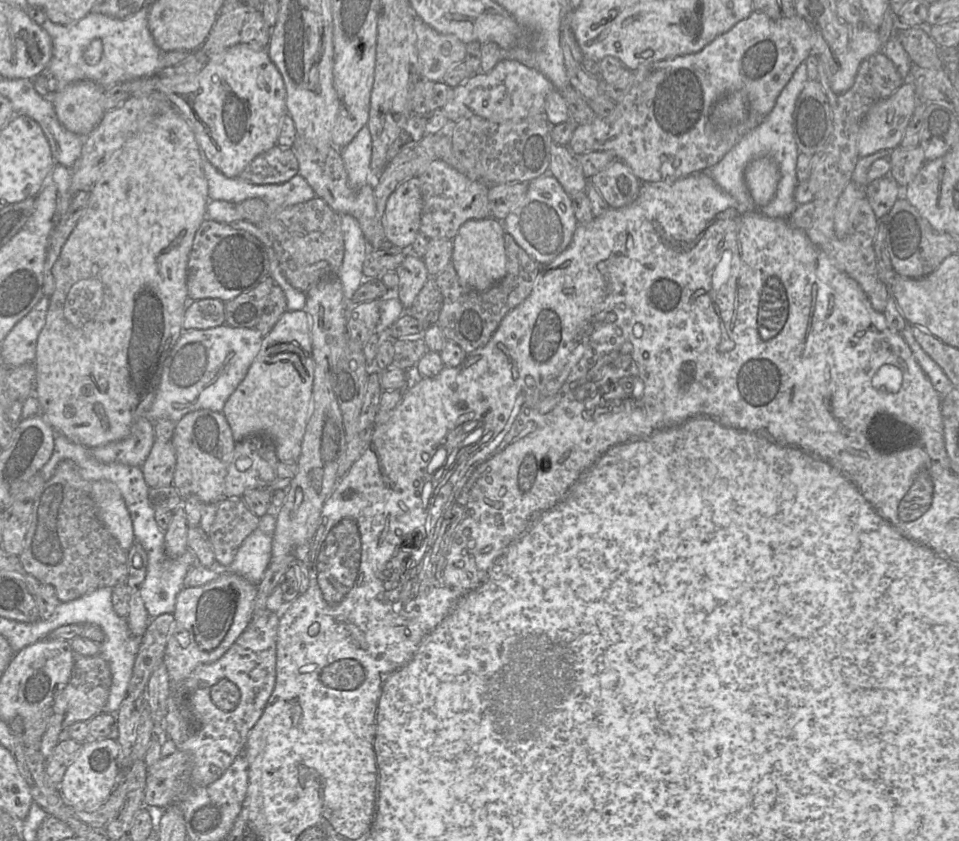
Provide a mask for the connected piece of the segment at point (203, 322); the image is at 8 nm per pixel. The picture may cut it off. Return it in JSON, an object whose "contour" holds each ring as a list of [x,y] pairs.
{"contour":[[[205,298],[189,301],[183,319],[183,329],[208,329],[225,324],[225,303]]]}

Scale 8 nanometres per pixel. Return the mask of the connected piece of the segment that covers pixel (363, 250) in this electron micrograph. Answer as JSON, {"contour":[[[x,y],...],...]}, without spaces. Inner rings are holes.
{"contour":[[[349,214],[341,215],[341,229],[344,239],[344,257],[337,272],[346,301],[351,302],[354,293],[365,280],[363,263],[369,249],[358,221]]]}

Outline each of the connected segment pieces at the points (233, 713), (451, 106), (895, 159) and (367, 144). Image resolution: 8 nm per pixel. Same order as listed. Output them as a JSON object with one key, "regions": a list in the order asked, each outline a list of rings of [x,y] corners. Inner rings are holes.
{"regions":[[[[265,609],[256,616],[245,631],[237,638],[226,653],[217,661],[199,665],[187,678],[172,683],[167,700],[167,713],[164,720],[164,733],[172,739],[177,750],[188,754],[191,761],[189,781],[195,786],[207,786],[229,768],[242,752],[251,729],[260,719],[276,683],[277,635],[280,613]],[[219,681],[235,684],[241,694],[238,706],[230,711],[220,710],[211,699],[211,688]]],[[[500,60],[490,72],[477,72],[454,87],[452,98],[442,110],[450,125],[471,116],[498,123],[520,120],[545,113],[546,98],[554,89],[553,83],[537,69],[516,60]]],[[[898,145],[889,154],[890,171],[897,184],[906,188],[922,168],[926,159],[923,149],[918,145],[914,148],[904,148]]],[[[368,127],[360,129],[352,141],[341,149],[341,158],[347,172],[349,186],[358,190],[372,181],[370,167],[372,139]]]]}

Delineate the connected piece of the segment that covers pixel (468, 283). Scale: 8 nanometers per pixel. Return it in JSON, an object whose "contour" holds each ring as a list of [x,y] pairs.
{"contour":[[[493,217],[472,219],[459,228],[452,240],[451,263],[463,286],[475,291],[485,291],[506,275],[504,232],[502,222]]]}

